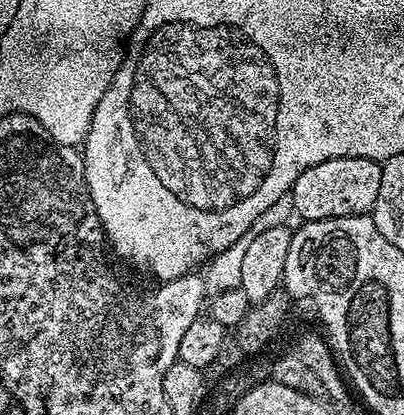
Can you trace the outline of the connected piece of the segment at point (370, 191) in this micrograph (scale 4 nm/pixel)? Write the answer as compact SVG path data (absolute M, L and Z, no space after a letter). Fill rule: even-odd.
M338 157L301 171L290 191L294 216L303 221L324 221L334 217L362 217L370 214L377 203L377 191L381 191L382 170L382 164L373 159Z

